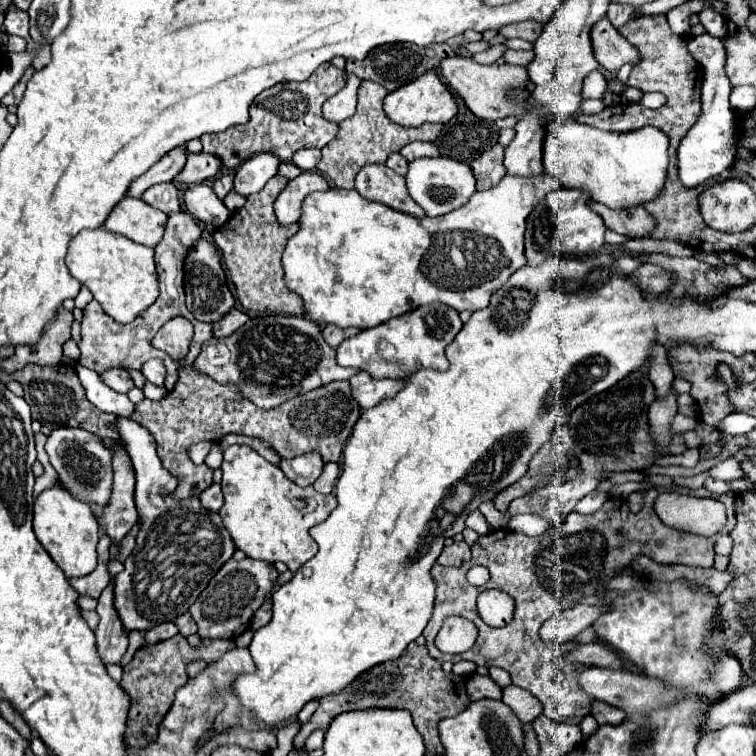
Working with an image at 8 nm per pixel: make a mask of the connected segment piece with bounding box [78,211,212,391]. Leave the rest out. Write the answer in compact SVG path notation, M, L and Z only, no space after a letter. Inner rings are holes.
M180 211L180 213L174 213L170 215L168 219L168 227L164 231L164 237L162 241L158 243L156 247L156 269L158 269L158 277L160 277L160 297L156 299L156 303L152 307L148 307L142 315L138 315L132 323L128 325L120 325L120 323L112 323L112 317L104 313L104 309L100 307L98 301L90 301L86 307L84 307L84 317L82 317L82 339L78 343L82 355L78 359L80 365L96 371L96 373L102 373L106 369L112 369L112 367L130 367L130 369L140 369L148 359L152 357L158 357L164 361L166 369L168 369L168 375L166 375L166 383L164 387L170 391L176 381L178 381L178 371L180 367L186 363L186 365L192 365L196 355L200 353L200 347L204 341L208 341L212 337L212 325L210 323L200 323L196 319L192 319L192 313L186 309L184 305L184 285L182 285L182 279L184 279L184 271L182 271L182 261L184 261L184 255L188 253L188 247L192 247L192 243L196 243L196 239L200 239L200 225L194 217L190 217L186 211ZM172 317L186 317L192 321L194 325L194 339L192 339L192 347L190 347L190 353L186 355L184 361L174 361L170 359L166 353L154 349L150 345L150 339L154 337L154 333L166 323L170 321Z

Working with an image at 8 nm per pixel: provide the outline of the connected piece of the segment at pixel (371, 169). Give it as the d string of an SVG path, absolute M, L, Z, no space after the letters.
M366 165L356 175L356 191L368 199L378 201L390 209L412 217L424 217L422 207L408 195L404 177L396 175L386 165Z

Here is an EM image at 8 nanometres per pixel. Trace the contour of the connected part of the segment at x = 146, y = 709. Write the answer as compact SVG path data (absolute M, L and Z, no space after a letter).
M174 635L172 639L160 641L156 645L140 647L134 653L134 659L130 661L130 665L124 667L124 675L120 681L122 691L126 691L130 697L124 743L128 747L148 745L148 741L152 741L156 737L160 719L164 719L164 711L168 711L168 707L172 707L172 695L178 691L178 687L182 687L188 681L186 665L190 661L194 661L196 657L202 657L204 661L212 663L224 651L232 649L234 645L236 645L234 639L202 639L200 645L194 647L182 635Z

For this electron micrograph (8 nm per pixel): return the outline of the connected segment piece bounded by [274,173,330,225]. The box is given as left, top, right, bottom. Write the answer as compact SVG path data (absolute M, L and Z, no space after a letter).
M302 173L288 183L276 199L276 217L282 225L296 223L302 215L302 203L312 191L328 191L328 181L318 173Z

